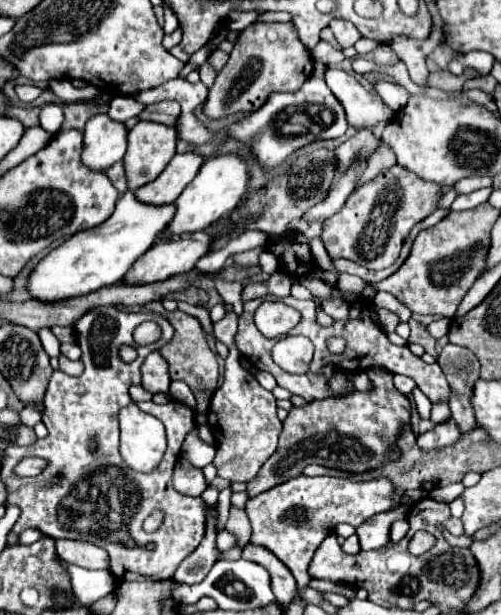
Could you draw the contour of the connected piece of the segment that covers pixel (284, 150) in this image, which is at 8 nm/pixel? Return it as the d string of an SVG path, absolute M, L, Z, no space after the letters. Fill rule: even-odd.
M310 77L296 93L272 93L266 105L250 113L246 119L232 123L228 127L228 135L250 145L258 155L258 161L266 169L272 169L286 161L286 157L296 149L312 141L342 137L346 129L348 121L342 103L334 97L334 93L330 93L324 79Z

